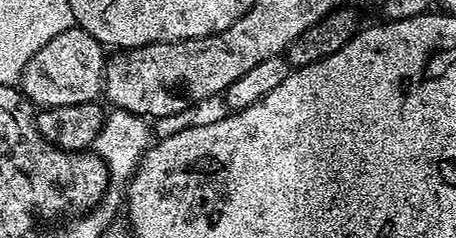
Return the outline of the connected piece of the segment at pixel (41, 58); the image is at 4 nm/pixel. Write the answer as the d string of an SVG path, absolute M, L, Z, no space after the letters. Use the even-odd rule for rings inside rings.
M79 26L62 30L58 38L50 38L22 70L18 87L26 99L40 108L91 104L101 99L104 90L106 48Z

